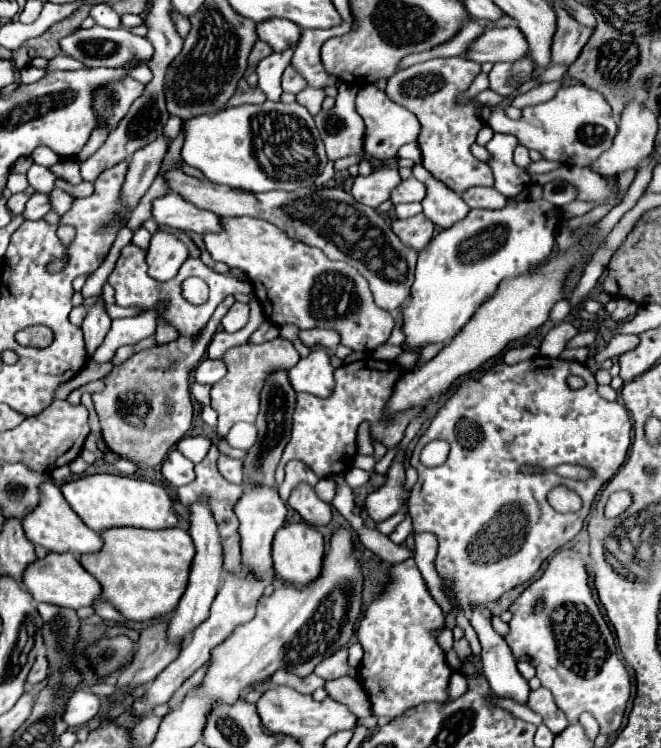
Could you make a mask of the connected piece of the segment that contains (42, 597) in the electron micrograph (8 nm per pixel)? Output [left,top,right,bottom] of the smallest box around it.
[22,553,100,607]

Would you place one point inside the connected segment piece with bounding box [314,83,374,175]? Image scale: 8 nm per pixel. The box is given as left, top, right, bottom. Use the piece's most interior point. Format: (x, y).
(342, 130)

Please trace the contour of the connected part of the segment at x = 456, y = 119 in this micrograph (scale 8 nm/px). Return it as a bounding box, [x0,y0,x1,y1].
[386,57,494,193]

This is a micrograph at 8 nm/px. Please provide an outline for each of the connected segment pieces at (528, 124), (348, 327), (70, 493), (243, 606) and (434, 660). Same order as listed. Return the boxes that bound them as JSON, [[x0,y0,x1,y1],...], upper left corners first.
[[488,85,618,167],[204,217,392,351],[60,473,176,533],[132,573,274,719],[356,559,452,717]]

